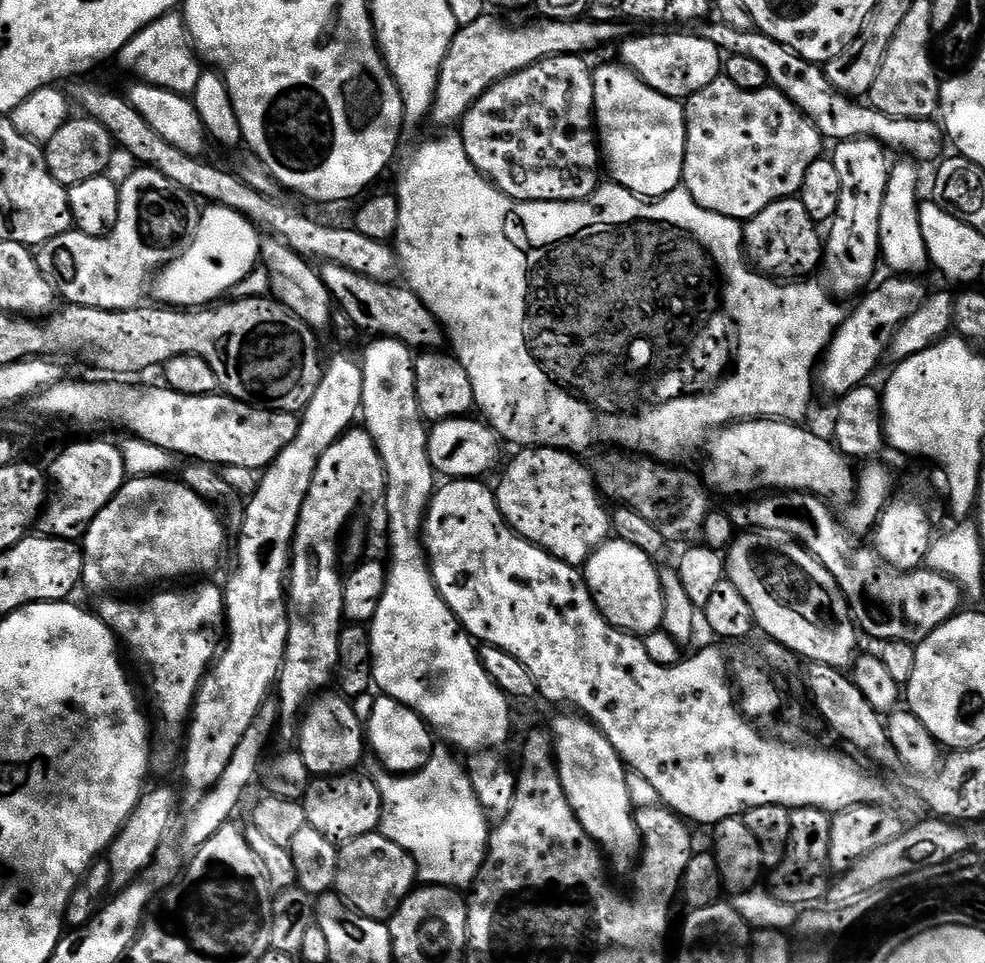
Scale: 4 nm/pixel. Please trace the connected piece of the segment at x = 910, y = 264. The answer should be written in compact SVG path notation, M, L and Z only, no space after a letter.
M900 158L890 167L890 178L886 182L886 198L882 201L881 221L878 222L880 255L883 263L888 264L888 272L897 276L919 277L919 272L930 268L926 241L922 238L919 208L920 172L917 161L911 158Z

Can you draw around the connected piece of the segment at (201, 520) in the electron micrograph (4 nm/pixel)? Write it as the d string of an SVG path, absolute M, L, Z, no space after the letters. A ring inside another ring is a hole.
M137 476L129 479L118 494L100 511L84 531L83 587L100 594L124 594L127 588L144 588L159 580L180 580L199 572L212 572L224 552L225 521L207 500L179 479L163 476Z

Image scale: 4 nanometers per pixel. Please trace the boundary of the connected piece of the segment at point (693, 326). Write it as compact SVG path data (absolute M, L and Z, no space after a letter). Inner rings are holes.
M459 134L452 136L440 136L437 140L428 140L412 157L408 160L408 165L404 168L404 173L400 176L400 185L394 189L398 206L398 230L394 237L394 247L398 257L399 267L402 269L402 276L405 276L407 287L420 301L434 314L440 321L441 328L444 329L447 339L452 340L451 351L454 353L461 366L466 370L470 378L470 386L474 390L476 399L475 407L480 408L479 415L483 417L489 428L496 431L496 435L501 441L512 444L520 444L521 449L525 448L562 448L571 450L573 453L580 454L583 448L592 448L595 444L600 446L615 446L620 450L627 450L633 454L643 454L651 459L661 462L676 462L680 456L680 448L692 448L695 444L703 445L706 437L713 430L719 430L727 425L737 423L741 420L758 420L761 418L771 418L774 420L786 420L789 422L803 421L803 416L807 414L808 407L812 404L812 388L814 392L814 373L818 365L828 350L828 344L834 338L836 329L844 323L846 315L845 309L840 309L837 301L823 283L820 284L816 278L801 278L795 282L777 282L771 276L765 276L763 272L756 271L748 262L744 255L744 229L741 221L734 218L726 218L722 214L714 214L698 202L684 187L674 189L670 194L661 196L659 200L645 200L642 196L635 196L630 190L623 188L621 184L615 182L601 183L592 196L587 196L584 200L574 202L526 202L525 200L515 200L510 198L502 190L498 190L492 181L484 177L470 162L466 154L464 139Z

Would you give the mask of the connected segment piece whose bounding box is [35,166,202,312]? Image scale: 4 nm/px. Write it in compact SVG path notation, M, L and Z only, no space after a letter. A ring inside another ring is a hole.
M143 166L135 169L119 185L118 222L106 236L88 236L79 230L70 230L50 242L39 245L35 253L38 266L47 280L56 287L57 297L68 304L77 304L98 310L128 312L141 307L144 291L149 291L150 281L170 262L177 260L190 246L198 230L202 211L197 197L170 182L166 174Z

